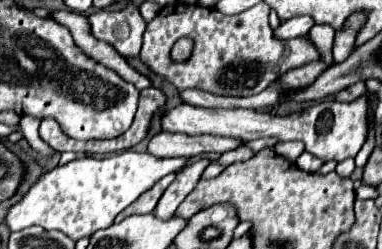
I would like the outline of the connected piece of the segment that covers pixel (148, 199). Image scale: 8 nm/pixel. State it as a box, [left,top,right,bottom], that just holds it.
[115,176,175,222]

